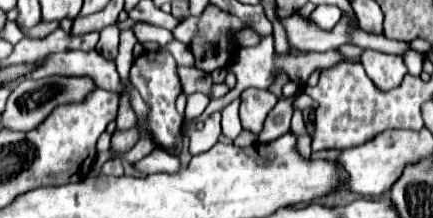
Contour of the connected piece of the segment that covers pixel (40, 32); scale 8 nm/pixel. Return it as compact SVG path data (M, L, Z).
M42 21L42 23L40 23L38 27L34 27L34 29L22 29L20 25L18 25L18 29L20 29L26 37L36 37L36 39L38 39L38 37L46 37L46 35L50 35L54 29L58 29L58 23L56 23L56 21L52 21L52 23L44 23L44 21Z

